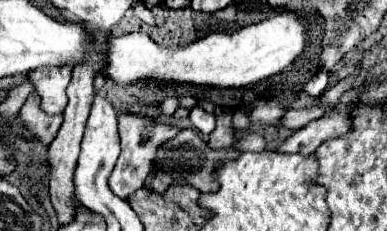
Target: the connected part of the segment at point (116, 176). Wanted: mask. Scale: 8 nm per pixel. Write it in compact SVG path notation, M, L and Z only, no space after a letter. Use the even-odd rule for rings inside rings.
M120 113L118 115L118 135L120 135L120 145L122 145L122 153L116 161L114 171L108 177L108 185L112 189L112 193L124 201L130 199L130 195L138 189L146 187L146 179L154 173L154 161L156 161L156 151L170 139L174 139L174 135L178 135L180 127L174 125L166 125L166 123L158 123L152 121L148 117L136 115L136 113Z

